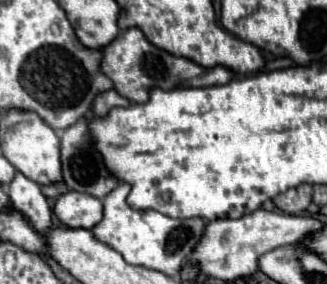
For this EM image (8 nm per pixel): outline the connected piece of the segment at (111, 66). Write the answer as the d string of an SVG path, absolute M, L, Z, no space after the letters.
M127 28L121 32L111 44L101 48L103 60L101 60L101 70L107 78L111 78L113 88L117 94L131 102L147 102L149 88L207 88L207 86L217 86L217 84L227 84L235 74L227 68L203 68L187 58L177 58L165 50L159 50L153 46L139 28Z

